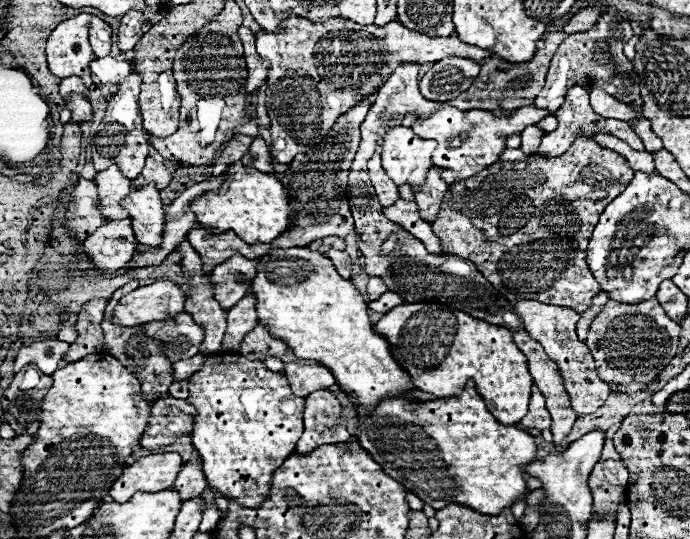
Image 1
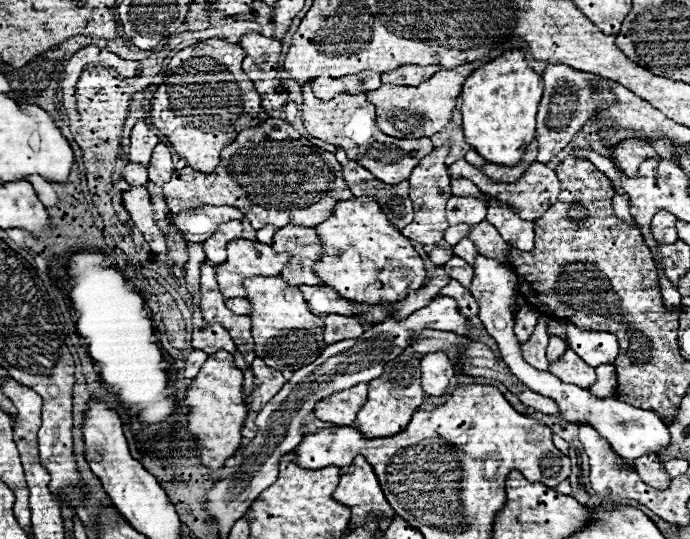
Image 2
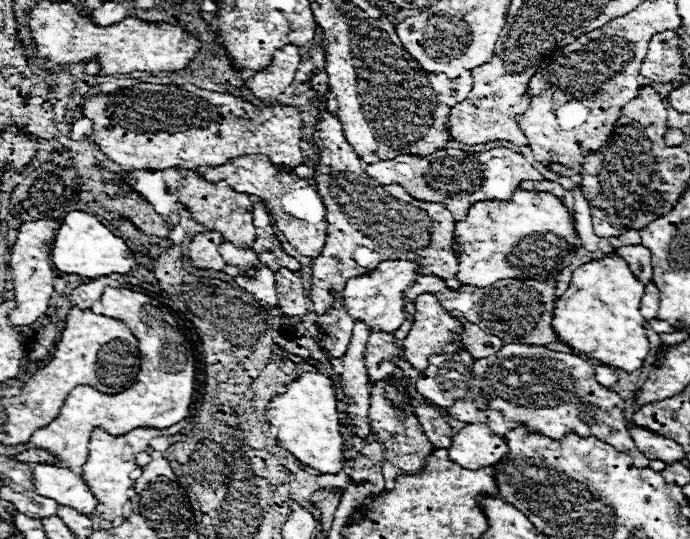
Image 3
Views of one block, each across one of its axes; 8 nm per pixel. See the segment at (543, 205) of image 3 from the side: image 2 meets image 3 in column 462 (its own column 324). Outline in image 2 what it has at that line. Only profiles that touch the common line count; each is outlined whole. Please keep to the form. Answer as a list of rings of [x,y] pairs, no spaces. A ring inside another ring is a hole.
[[[362,196],[362,198],[352,198],[352,200],[340,200],[334,206],[334,214],[322,224],[318,224],[316,232],[320,236],[324,252],[322,252],[322,258],[316,260],[314,272],[326,286],[336,288],[340,296],[354,300],[354,302],[366,302],[366,304],[384,304],[384,302],[392,304],[392,302],[404,300],[408,292],[424,286],[426,270],[424,270],[422,258],[410,246],[410,240],[402,236],[400,230],[396,230],[388,222],[386,214],[376,204],[376,198]]]

